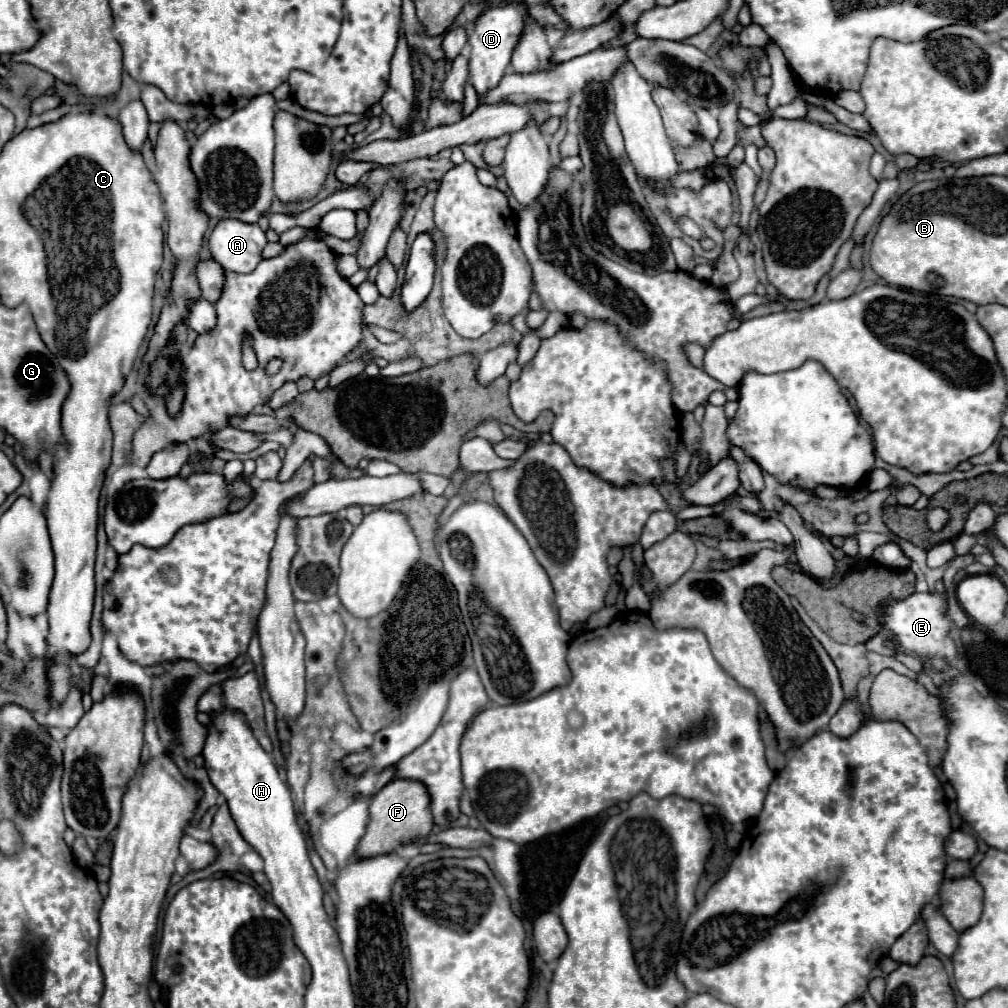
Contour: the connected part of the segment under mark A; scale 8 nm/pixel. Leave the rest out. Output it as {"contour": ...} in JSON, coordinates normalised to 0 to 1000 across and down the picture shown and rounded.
{"contour":[[[219,217],[207,235],[211,257],[235,271],[249,271],[259,259],[263,243],[263,229],[255,221],[241,221],[237,217]]]}

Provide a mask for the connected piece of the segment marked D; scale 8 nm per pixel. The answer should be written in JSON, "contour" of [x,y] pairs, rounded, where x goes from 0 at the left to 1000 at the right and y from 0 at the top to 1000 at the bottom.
{"contour":[[[507,3],[507,5],[499,5],[499,7],[485,7],[481,13],[477,13],[469,27],[465,29],[465,43],[467,43],[467,59],[465,59],[465,70],[467,70],[467,82],[473,90],[475,96],[479,96],[483,90],[491,88],[497,80],[497,76],[501,74],[509,49],[513,47],[519,29],[521,29],[521,19],[529,17],[529,21],[533,25],[537,25],[539,29],[553,29],[557,33],[564,33],[566,27],[563,21],[559,21],[559,17],[549,9],[547,3],[533,3],[533,5],[525,5],[525,3]]]}

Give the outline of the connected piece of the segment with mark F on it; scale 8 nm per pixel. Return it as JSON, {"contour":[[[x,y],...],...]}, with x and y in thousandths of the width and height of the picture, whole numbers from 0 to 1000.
{"contour":[[[392,773],[386,779],[382,779],[368,795],[366,809],[368,816],[364,820],[364,826],[360,828],[354,850],[368,850],[378,846],[392,844],[394,838],[404,836],[404,832],[412,832],[412,828],[426,828],[430,824],[430,807],[428,807],[428,789],[424,781],[416,775],[408,773]]]}

